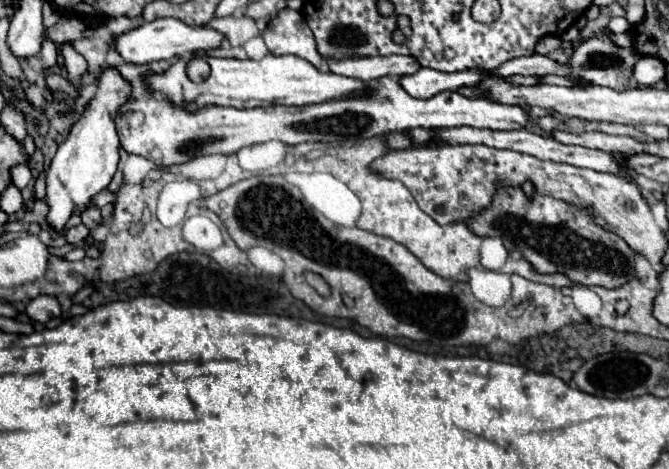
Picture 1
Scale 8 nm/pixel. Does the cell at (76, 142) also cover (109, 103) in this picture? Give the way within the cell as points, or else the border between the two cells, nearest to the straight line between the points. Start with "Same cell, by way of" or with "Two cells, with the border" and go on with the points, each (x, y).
Same cell, by way of (100, 108)

